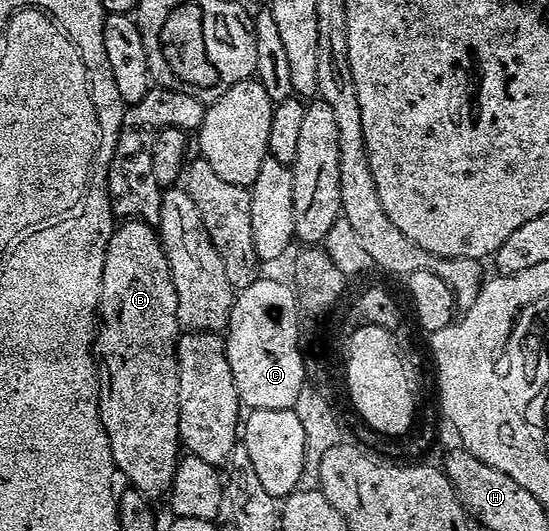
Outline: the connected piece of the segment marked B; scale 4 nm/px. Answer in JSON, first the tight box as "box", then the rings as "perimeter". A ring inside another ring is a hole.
{"box":[93,219,181,497],"perimeter":[[[129,219],[120,222],[114,233],[109,237],[109,245],[105,249],[105,269],[101,273],[101,293],[99,294],[99,309],[93,354],[95,369],[99,372],[99,412],[101,425],[105,425],[105,433],[109,437],[109,449],[113,453],[116,472],[128,479],[134,490],[148,497],[166,496],[171,489],[173,475],[181,458],[179,442],[179,366],[177,365],[177,345],[181,328],[177,317],[177,289],[173,289],[173,277],[169,269],[167,254],[163,252],[163,244],[159,242],[158,230],[152,224],[141,219]]]}

